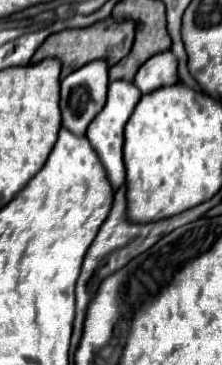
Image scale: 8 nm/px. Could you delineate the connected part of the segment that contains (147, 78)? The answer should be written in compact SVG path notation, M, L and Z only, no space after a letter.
M171 50L151 56L151 60L147 60L135 76L135 84L143 94L149 94L163 86L171 86L175 82L179 82L177 60L175 54L171 54Z

